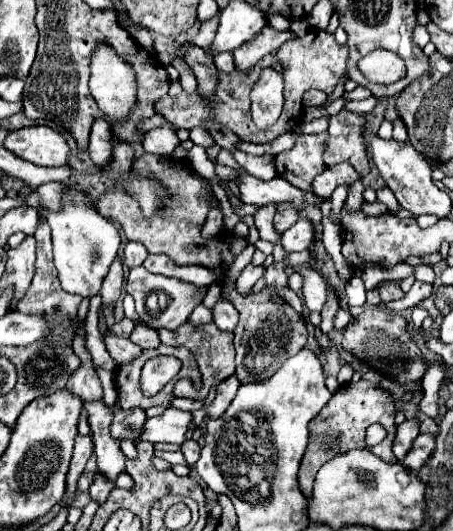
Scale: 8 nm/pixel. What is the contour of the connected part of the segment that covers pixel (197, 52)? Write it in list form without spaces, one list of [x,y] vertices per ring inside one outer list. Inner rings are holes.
[[[183,43],[181,49],[185,51],[185,63],[193,69],[199,81],[199,91],[203,91],[205,95],[211,95],[217,83],[217,69],[213,65],[211,53],[207,53],[207,49],[201,49],[193,43]]]

